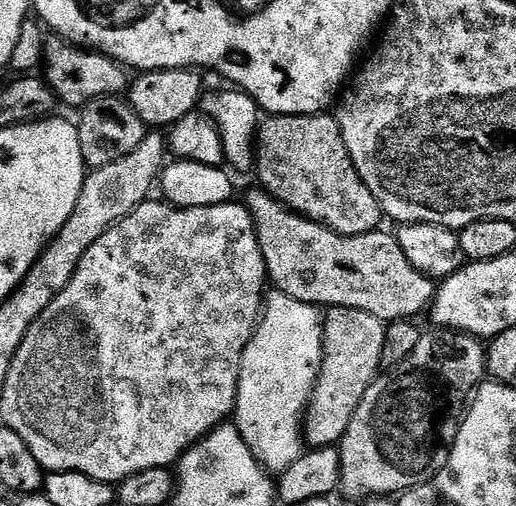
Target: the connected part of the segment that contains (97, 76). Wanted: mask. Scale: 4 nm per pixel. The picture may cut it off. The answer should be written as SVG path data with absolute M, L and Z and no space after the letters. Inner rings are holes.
M56 35L50 36L45 43L43 80L58 102L76 107L83 107L100 97L124 94L131 84L130 74L121 62L95 49L72 45Z

